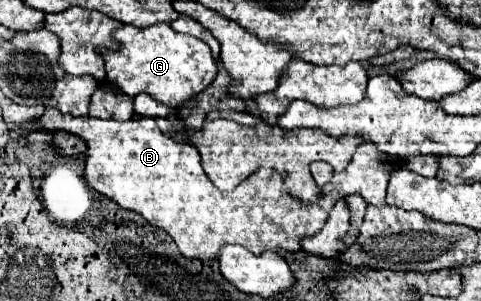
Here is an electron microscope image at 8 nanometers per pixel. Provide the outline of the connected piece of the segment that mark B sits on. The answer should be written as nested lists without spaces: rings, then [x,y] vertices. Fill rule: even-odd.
[[[52,107],[40,117],[40,125],[54,133],[58,129],[82,137],[88,145],[84,177],[88,185],[118,203],[124,209],[140,213],[148,223],[164,229],[176,241],[180,253],[190,259],[214,259],[226,243],[238,243],[260,255],[266,249],[298,251],[300,237],[320,231],[338,199],[362,195],[366,203],[376,207],[386,205],[386,183],[396,171],[392,155],[376,151],[372,141],[364,141],[344,171],[342,183],[322,195],[318,201],[304,205],[284,189],[284,179],[278,171],[260,167],[246,177],[236,189],[220,191],[206,177],[198,151],[190,143],[174,141],[164,135],[150,117],[128,121],[102,121],[92,117],[64,115]]]

